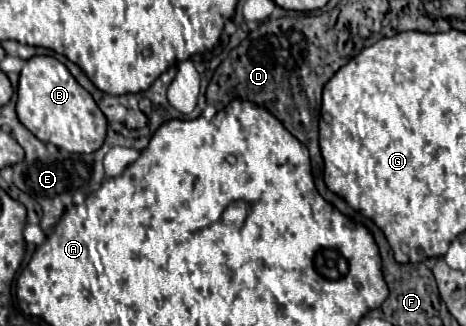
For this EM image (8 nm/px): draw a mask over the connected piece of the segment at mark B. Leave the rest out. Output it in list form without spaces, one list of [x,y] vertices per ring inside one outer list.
[[[31,57],[21,75],[17,87],[17,117],[19,121],[43,143],[53,143],[69,153],[93,153],[97,151],[107,133],[107,121],[93,97],[75,81],[69,69],[55,57]]]

